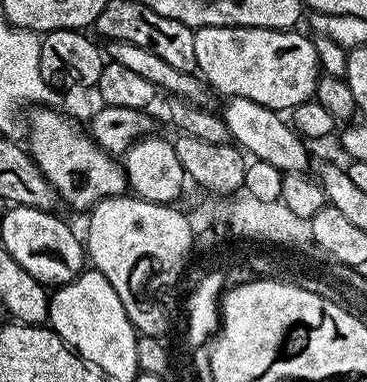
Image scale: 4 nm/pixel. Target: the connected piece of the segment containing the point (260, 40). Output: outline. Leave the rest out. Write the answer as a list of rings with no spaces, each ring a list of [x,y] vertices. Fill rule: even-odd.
[[[202,27],[194,32],[196,67],[199,76],[217,94],[225,93],[225,98],[241,97],[267,109],[290,111],[298,103],[313,100],[322,76],[315,40],[308,37],[283,29]]]

